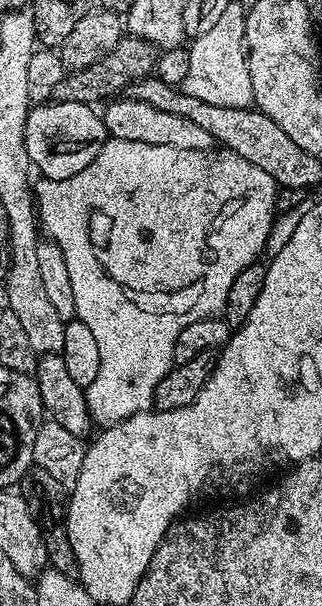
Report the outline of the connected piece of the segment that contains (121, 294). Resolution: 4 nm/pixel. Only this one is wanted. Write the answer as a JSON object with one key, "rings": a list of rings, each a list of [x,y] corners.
{"rings":[[[110,138],[103,144],[99,156],[83,168],[75,176],[67,180],[51,180],[46,178],[38,181],[35,186],[35,205],[39,215],[39,226],[47,233],[48,241],[59,244],[63,256],[67,256],[67,273],[71,275],[71,288],[75,291],[76,321],[87,324],[99,344],[99,373],[91,385],[85,387],[85,399],[89,415],[98,427],[114,426],[136,414],[146,413],[153,406],[155,388],[163,376],[173,369],[175,363],[176,340],[189,324],[204,318],[220,315],[225,308],[227,291],[235,281],[235,276],[243,272],[252,262],[258,261],[266,253],[268,234],[275,219],[277,181],[263,168],[255,168],[243,156],[232,154],[224,148],[207,150],[184,150],[183,148],[163,148],[159,144],[139,144],[135,140],[119,140]]]}

